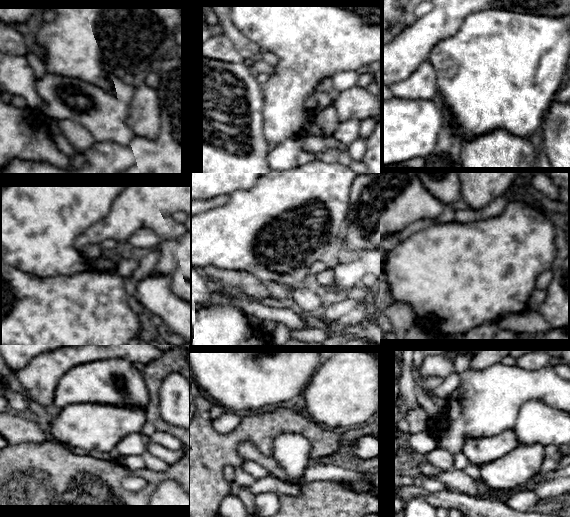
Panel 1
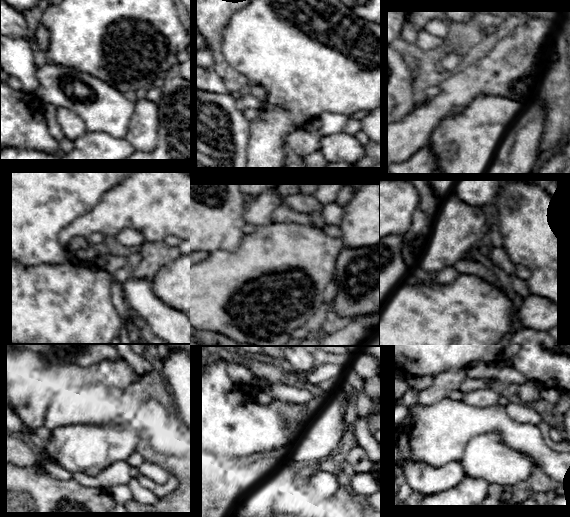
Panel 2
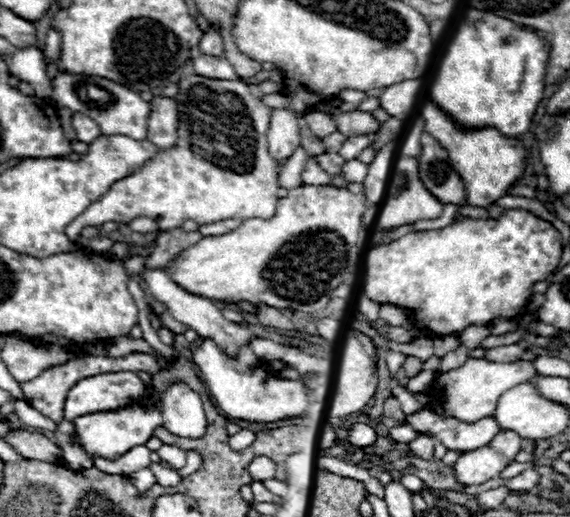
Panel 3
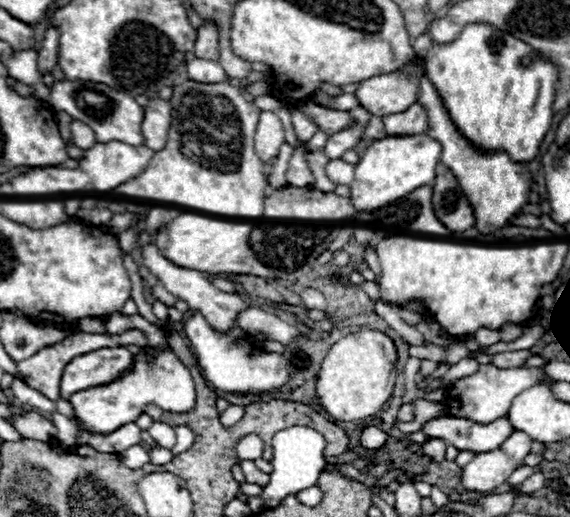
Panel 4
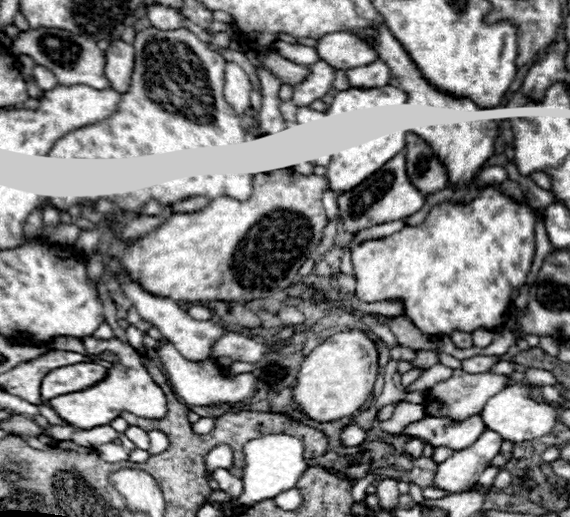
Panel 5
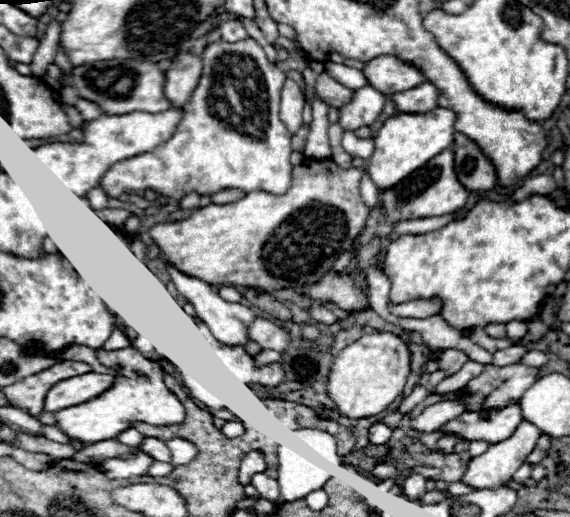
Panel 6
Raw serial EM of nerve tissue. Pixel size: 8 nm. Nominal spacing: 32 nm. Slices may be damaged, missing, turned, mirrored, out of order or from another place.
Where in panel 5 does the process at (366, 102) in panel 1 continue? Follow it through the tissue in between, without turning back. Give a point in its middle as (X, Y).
(290, 72)

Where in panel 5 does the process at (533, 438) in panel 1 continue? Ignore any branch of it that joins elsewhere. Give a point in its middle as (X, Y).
(511, 414)

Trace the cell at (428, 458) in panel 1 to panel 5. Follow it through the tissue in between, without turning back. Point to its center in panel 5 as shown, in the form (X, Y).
(415, 447)

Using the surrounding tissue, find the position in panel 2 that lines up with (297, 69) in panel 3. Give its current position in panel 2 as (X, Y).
(281, 86)

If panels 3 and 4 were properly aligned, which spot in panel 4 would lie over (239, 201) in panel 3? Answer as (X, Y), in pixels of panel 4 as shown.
(223, 202)

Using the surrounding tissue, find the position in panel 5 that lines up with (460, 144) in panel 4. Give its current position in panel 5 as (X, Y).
(426, 94)

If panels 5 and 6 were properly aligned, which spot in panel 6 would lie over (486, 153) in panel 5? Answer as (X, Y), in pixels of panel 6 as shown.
(534, 163)

